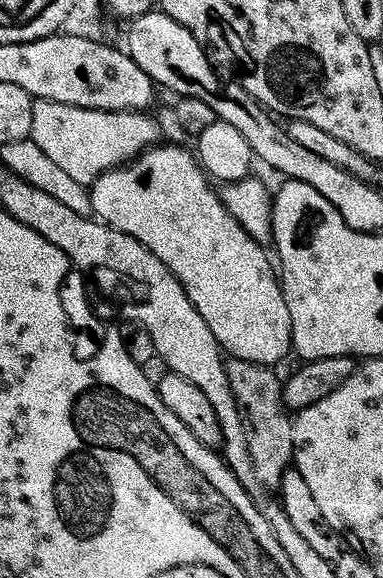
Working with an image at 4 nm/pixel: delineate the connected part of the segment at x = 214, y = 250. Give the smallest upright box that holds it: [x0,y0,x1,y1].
[89,143,292,366]

